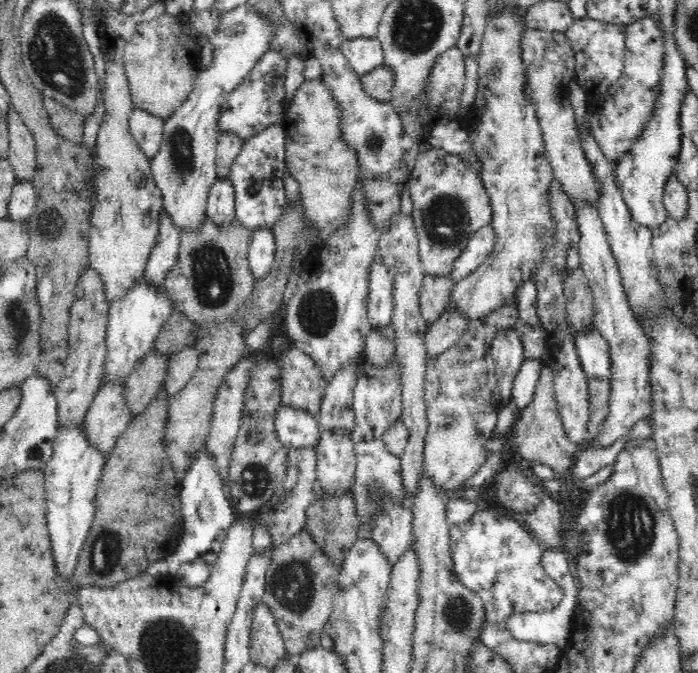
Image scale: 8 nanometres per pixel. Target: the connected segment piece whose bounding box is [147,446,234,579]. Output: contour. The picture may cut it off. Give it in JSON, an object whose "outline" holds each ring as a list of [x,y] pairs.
{"outline":[[[205,446],[195,454],[193,461],[186,469],[185,475],[178,482],[183,531],[176,550],[166,558],[154,562],[147,569],[150,576],[155,576],[158,579],[159,576],[172,575],[175,578],[178,569],[185,563],[200,561],[214,566],[214,562],[217,562],[227,530],[234,522],[234,509],[229,501],[227,490],[222,484],[222,479],[216,471],[216,463],[214,462],[216,462],[214,455],[208,453]]]}

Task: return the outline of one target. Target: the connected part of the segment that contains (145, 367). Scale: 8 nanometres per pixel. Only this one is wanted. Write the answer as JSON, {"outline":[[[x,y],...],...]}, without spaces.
{"outline":[[[151,349],[142,360],[140,366],[132,369],[125,380],[124,399],[133,412],[133,418],[146,410],[152,399],[163,388],[163,382],[169,366],[168,355],[162,355]]]}

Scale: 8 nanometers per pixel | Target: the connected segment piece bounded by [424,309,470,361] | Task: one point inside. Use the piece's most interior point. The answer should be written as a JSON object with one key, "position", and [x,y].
{"position":[444,333]}

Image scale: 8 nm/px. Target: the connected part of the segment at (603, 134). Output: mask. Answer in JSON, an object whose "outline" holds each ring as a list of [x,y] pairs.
{"outline":[[[646,17],[626,25],[624,38],[624,68],[621,78],[597,102],[596,112],[590,116],[589,127],[605,157],[610,161],[620,160],[646,128],[660,96],[664,70],[664,31],[656,19]]]}

